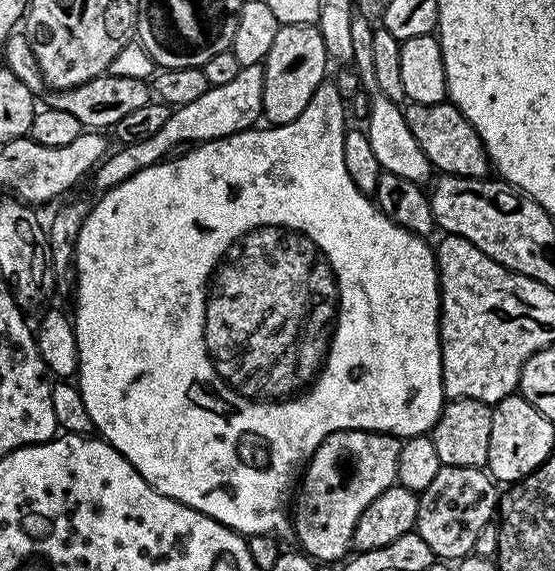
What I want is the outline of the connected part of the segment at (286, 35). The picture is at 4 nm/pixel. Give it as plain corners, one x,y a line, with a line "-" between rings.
288,23
279,26
262,69
264,73
262,113
265,122
277,125
296,121
296,117
300,117
300,113
308,109
308,101
312,101
318,86
327,82
326,66
328,60
324,49
324,37
320,37
317,26
309,23

